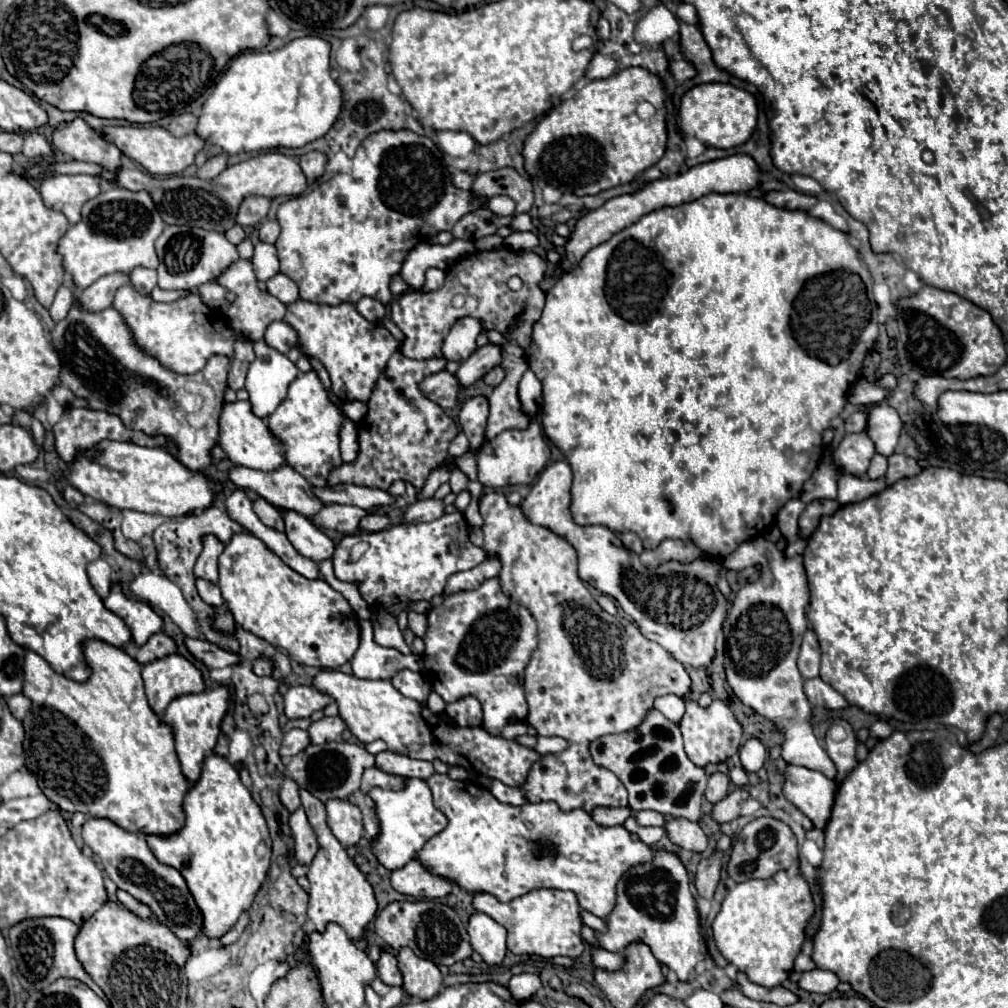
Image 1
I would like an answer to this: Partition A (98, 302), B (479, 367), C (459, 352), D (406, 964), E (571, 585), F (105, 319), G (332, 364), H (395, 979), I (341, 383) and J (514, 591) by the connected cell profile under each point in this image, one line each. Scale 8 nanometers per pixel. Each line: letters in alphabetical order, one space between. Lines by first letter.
A
B
C
D
E J
F
G I
H

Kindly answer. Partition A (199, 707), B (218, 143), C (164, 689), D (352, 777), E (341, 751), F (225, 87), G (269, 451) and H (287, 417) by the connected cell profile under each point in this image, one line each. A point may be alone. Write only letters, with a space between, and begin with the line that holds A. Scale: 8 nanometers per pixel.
A
B F
C
D E
G
H

